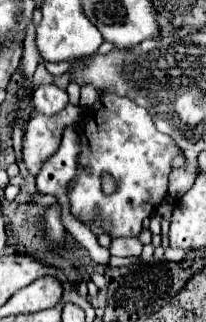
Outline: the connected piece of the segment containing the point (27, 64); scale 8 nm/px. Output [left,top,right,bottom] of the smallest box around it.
[20,25,38,79]

